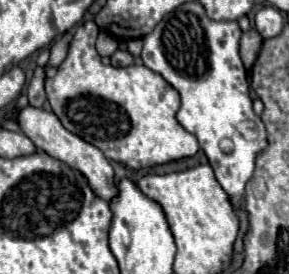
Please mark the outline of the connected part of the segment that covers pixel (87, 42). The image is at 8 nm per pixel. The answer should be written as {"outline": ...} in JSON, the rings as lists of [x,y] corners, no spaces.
{"outline":[[[95,21],[81,23],[67,59],[57,67],[53,77],[45,79],[47,101],[63,127],[101,149],[107,159],[135,171],[193,157],[199,145],[197,137],[185,131],[175,117],[179,111],[177,89],[145,65],[103,65],[95,51],[97,31]]]}

